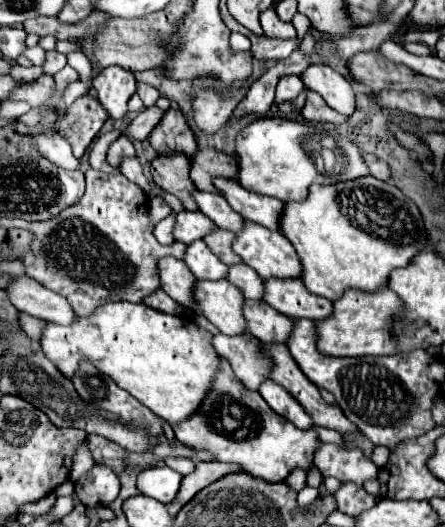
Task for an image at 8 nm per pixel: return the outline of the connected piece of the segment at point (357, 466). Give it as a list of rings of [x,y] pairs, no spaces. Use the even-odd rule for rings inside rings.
[[[323,443],[315,451],[315,465],[323,477],[337,477],[343,483],[355,483],[357,487],[363,487],[369,479],[377,479],[379,471],[379,467],[357,447],[339,447],[331,443]]]

